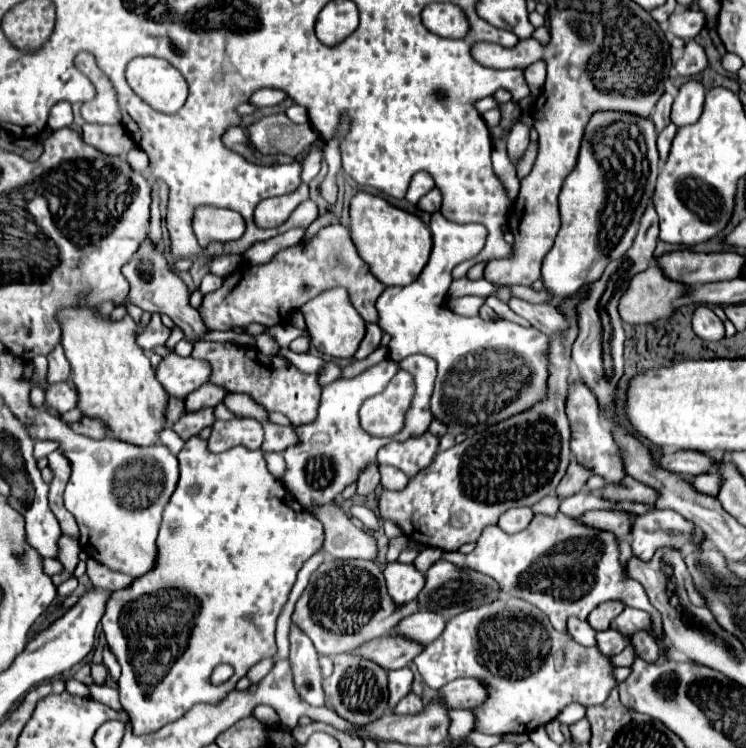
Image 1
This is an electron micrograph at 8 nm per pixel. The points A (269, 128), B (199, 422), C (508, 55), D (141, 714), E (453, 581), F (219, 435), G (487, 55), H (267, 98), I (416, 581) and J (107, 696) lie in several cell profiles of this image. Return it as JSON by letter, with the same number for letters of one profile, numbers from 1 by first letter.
{"A":1,"B":2,"C":3,"D":4,"E":5,"F":6,"G":3,"H":7,"I":8,"J":9}

